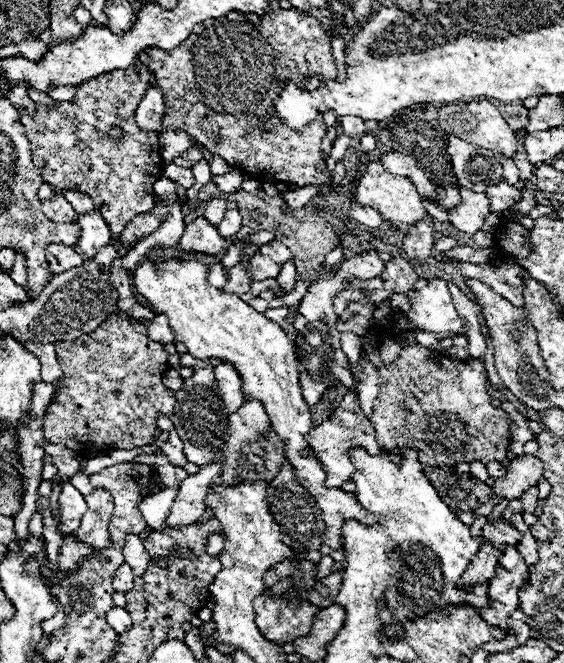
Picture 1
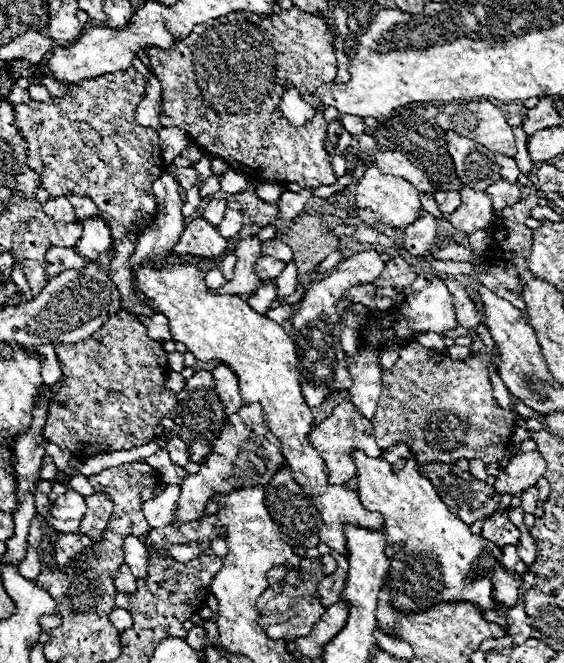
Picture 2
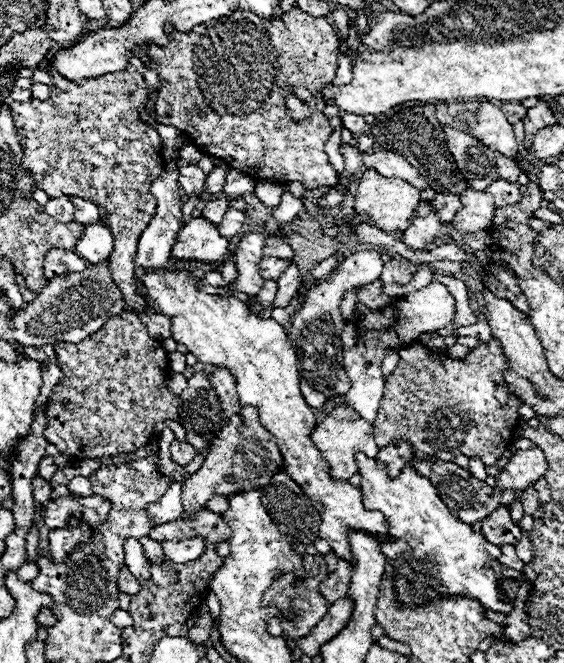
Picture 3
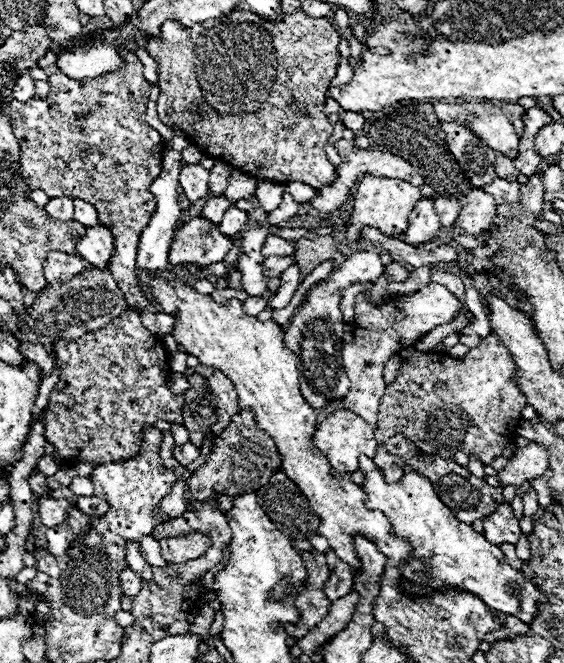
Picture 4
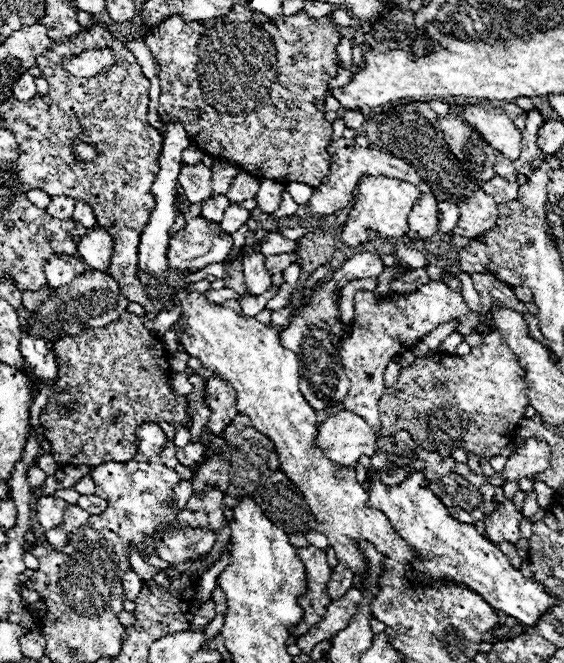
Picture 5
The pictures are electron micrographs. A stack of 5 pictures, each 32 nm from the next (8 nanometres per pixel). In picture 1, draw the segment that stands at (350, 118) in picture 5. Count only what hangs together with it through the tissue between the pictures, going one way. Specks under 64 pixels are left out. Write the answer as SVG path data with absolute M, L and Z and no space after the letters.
M342 116L338 118L344 134L356 138L356 136L362 136L366 134L366 126L364 126L364 120L362 118L356 118L356 116Z

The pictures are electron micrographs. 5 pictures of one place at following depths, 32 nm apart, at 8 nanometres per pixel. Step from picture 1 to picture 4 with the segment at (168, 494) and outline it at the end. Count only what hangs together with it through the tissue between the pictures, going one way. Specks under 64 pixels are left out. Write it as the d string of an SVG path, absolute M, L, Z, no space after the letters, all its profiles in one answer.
M180 480L180 482L172 488L170 496L164 498L164 502L160 504L160 510L166 512L166 514L172 516L172 518L180 516L180 514L186 510L186 492L188 492L188 486L186 486L184 480Z

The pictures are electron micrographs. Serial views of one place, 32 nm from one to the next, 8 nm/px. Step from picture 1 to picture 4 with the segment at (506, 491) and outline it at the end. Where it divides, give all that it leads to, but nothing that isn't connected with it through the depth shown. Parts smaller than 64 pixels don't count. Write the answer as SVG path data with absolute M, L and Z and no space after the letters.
M528 442L528 446L524 448L516 448L514 454L508 458L508 464L504 466L504 470L498 472L500 478L500 486L520 486L524 480L532 482L538 476L542 476L548 470L548 450L542 444L536 442Z

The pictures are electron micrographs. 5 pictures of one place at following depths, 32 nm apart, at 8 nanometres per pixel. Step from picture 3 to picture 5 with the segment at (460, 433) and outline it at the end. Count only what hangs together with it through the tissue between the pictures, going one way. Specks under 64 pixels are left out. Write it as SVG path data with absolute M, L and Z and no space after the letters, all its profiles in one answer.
M498 332L486 334L482 346L472 348L472 352L466 356L446 356L436 352L426 358L416 358L414 366L402 370L398 382L392 388L386 388L378 400L382 420L382 432L378 436L392 436L400 430L408 430L416 442L424 446L424 450L444 454L442 448L446 446L448 450L462 448L466 452L474 452L480 458L498 456L514 440L518 420L524 418L524 410L530 406L524 376L526 370L520 364L520 358Z

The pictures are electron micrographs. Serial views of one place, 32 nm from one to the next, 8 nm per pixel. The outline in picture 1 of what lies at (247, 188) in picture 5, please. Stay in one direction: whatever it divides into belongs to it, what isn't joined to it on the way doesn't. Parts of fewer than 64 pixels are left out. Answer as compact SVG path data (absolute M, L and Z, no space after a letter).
M230 170L222 176L212 176L214 182L218 184L218 190L220 192L226 192L226 194L232 194L232 192L238 192L242 190L242 182L244 182L244 176L236 170Z

